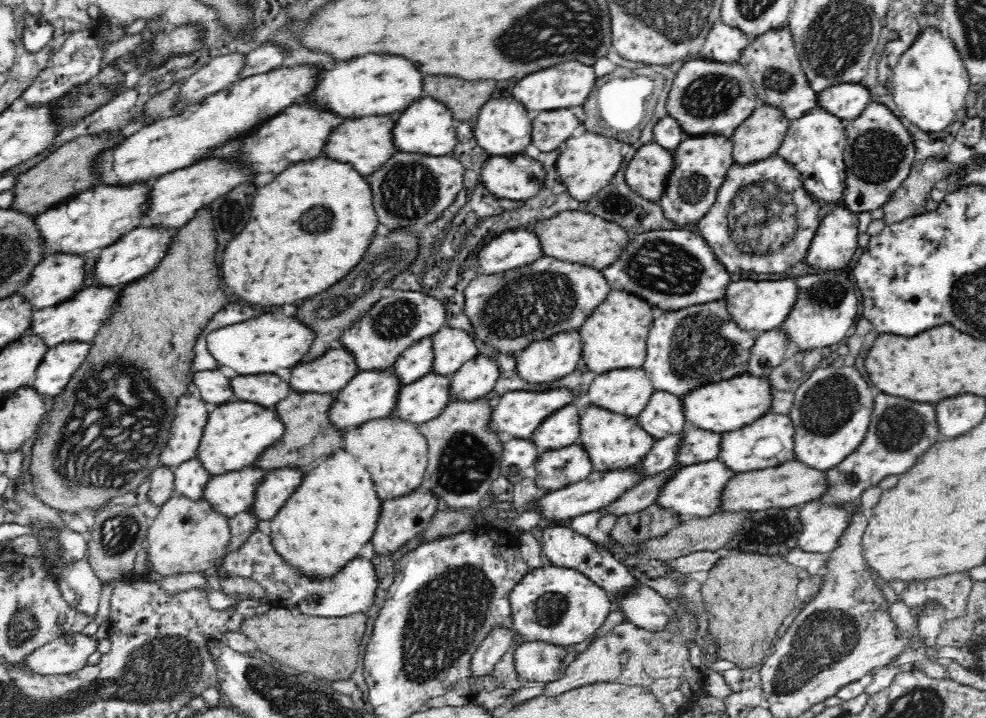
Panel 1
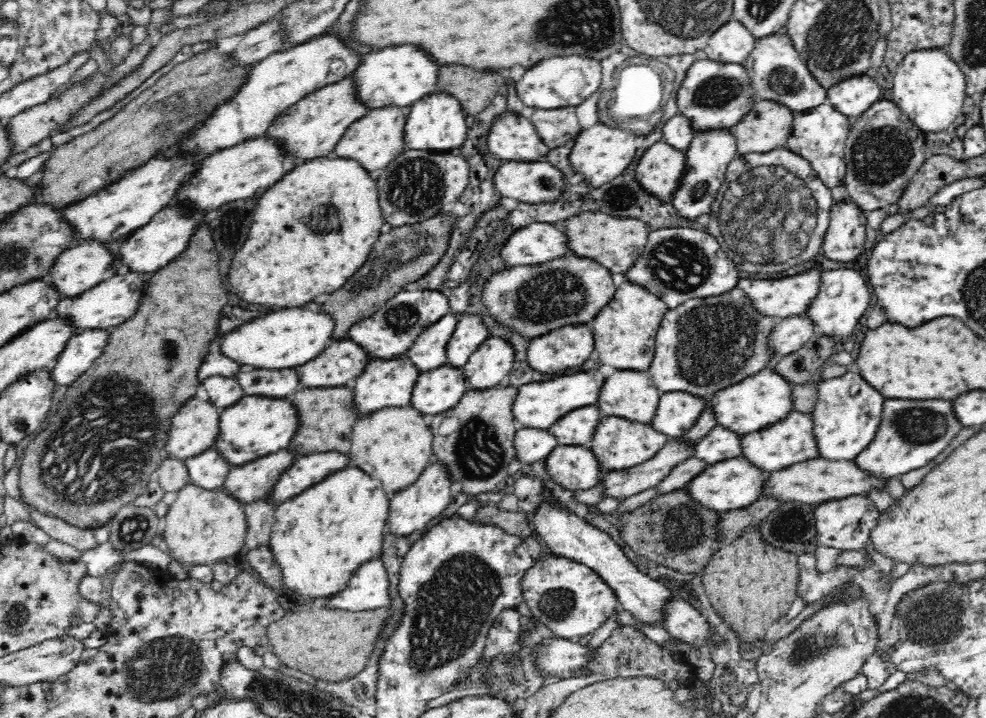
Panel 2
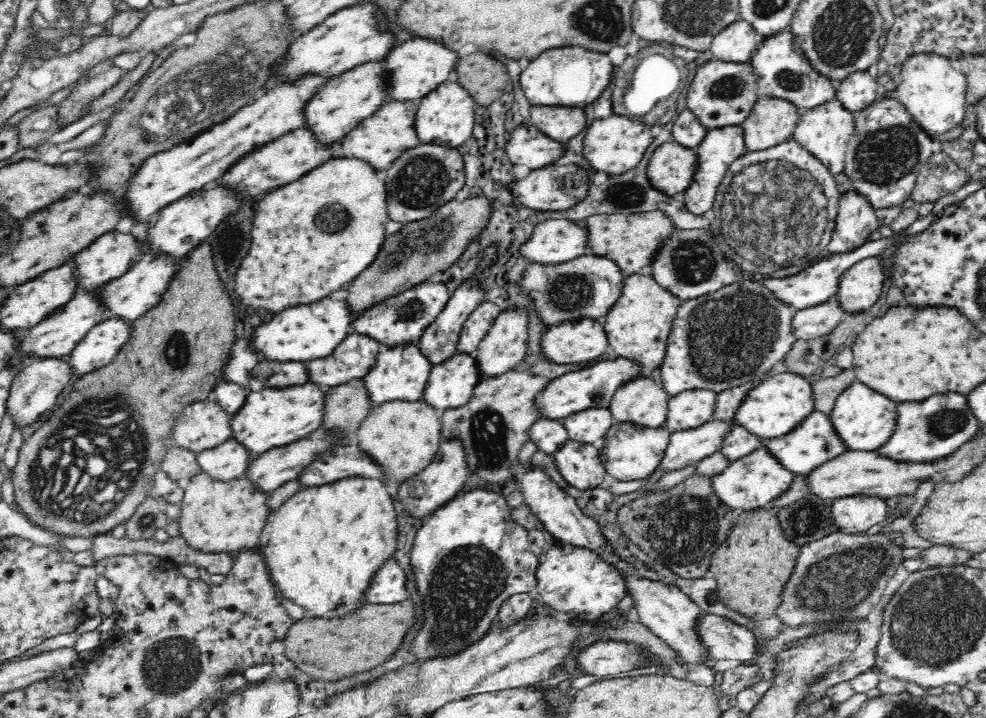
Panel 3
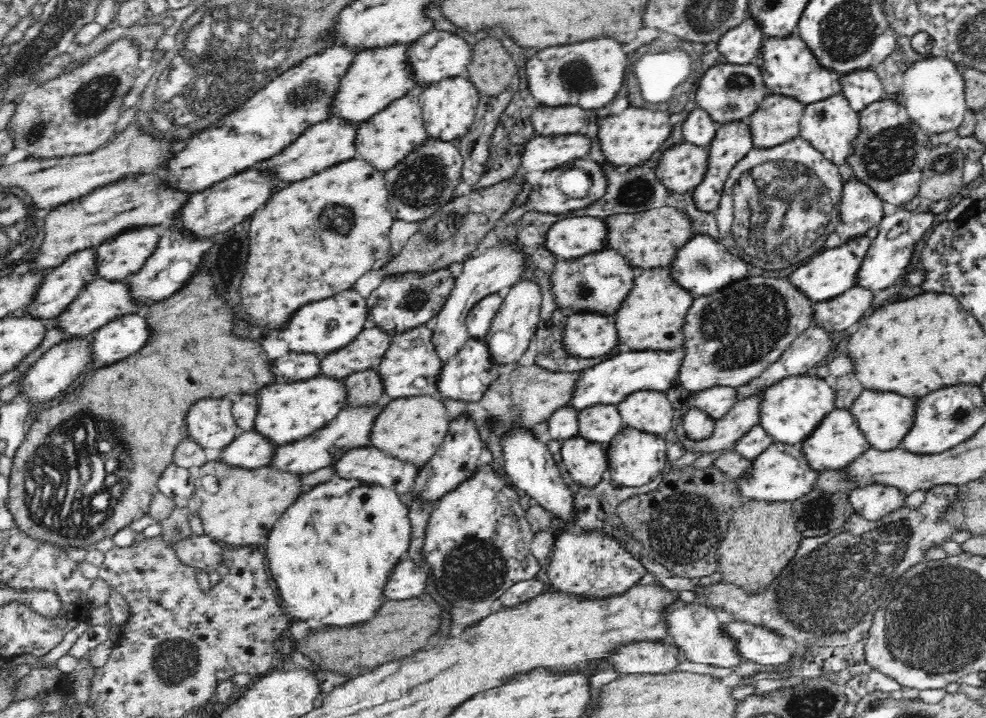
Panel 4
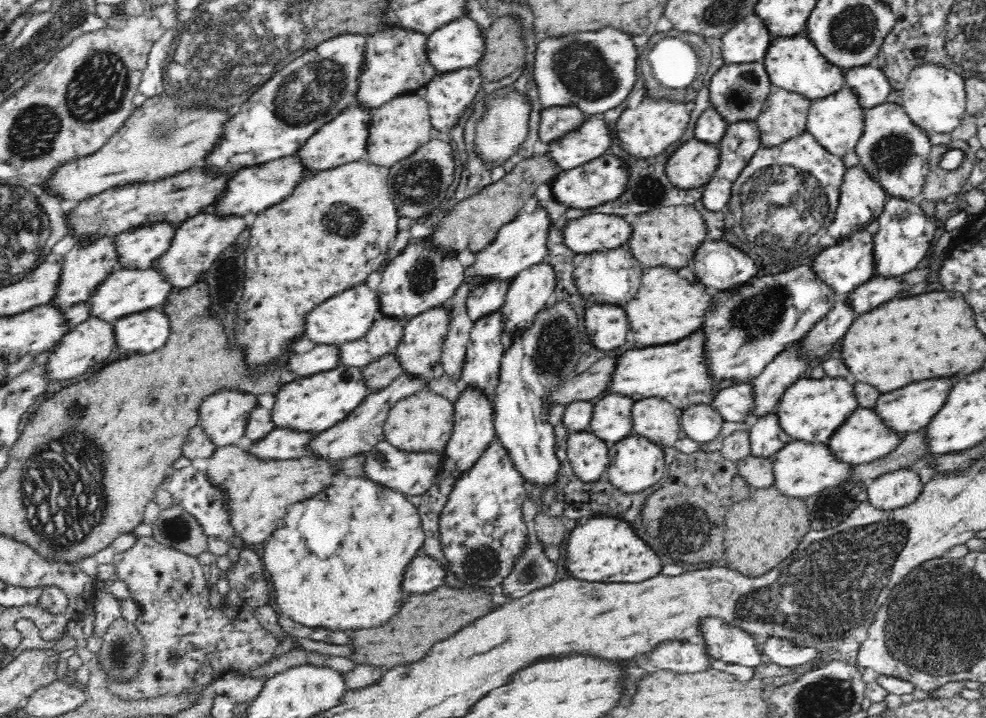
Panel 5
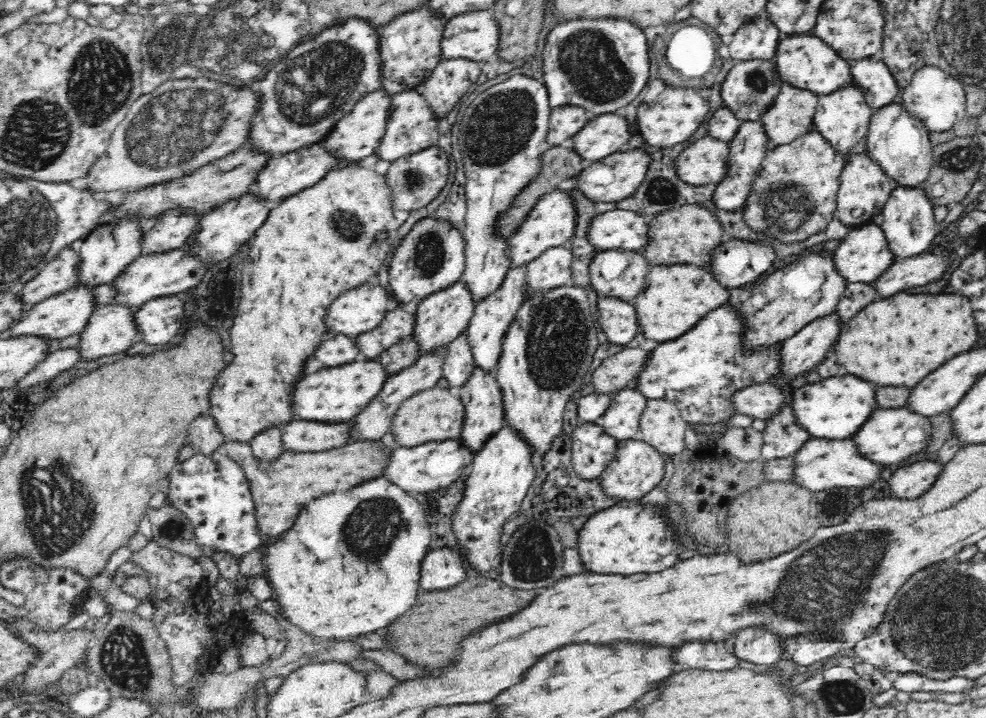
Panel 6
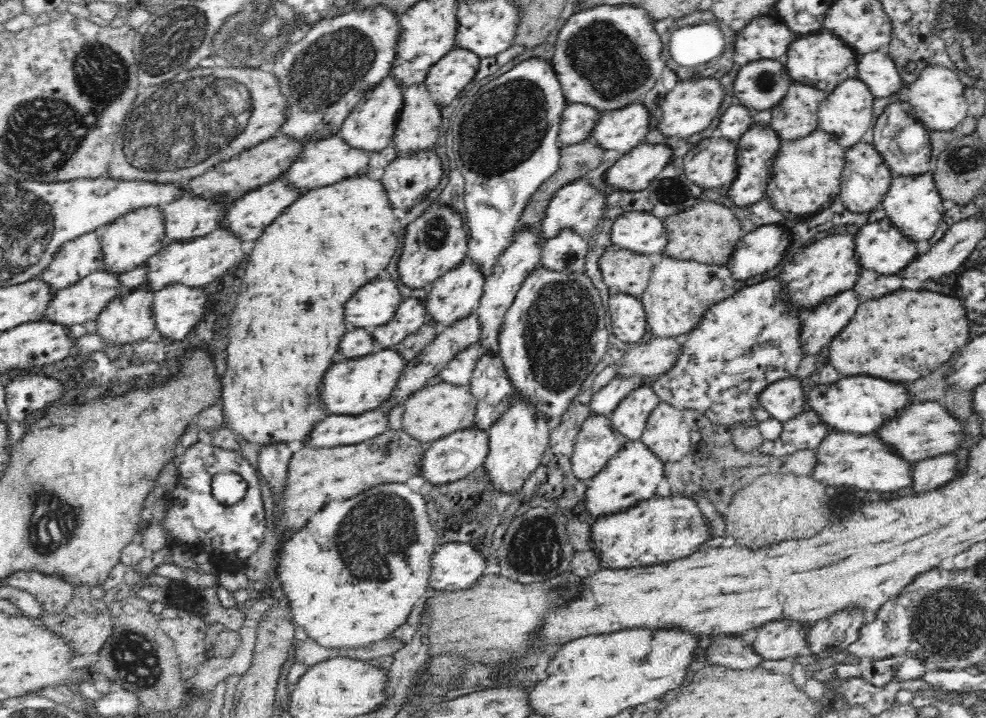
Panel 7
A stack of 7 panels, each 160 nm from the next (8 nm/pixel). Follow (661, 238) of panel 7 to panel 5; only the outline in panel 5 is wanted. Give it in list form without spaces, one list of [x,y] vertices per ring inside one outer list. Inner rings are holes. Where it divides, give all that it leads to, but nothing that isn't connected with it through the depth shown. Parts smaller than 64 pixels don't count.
[[[603,213],[571,221],[564,234],[565,246],[583,255],[628,246],[634,236],[629,217]]]

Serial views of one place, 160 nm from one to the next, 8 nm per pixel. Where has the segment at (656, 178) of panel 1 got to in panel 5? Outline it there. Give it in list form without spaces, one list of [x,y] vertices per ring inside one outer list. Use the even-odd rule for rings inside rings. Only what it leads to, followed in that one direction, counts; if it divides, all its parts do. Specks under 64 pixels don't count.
[[[693,138],[682,143],[668,158],[666,174],[681,189],[702,187],[714,176],[720,164],[720,147]]]

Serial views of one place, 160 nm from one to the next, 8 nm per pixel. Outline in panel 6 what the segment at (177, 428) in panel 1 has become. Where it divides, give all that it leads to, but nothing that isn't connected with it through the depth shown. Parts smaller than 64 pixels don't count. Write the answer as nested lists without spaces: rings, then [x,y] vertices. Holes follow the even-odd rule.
[[[354,164],[328,172],[324,180],[320,180],[318,184],[311,186],[304,192],[300,192],[300,194],[296,194],[296,196],[290,196],[288,200],[284,200],[284,204],[280,204],[276,210],[272,210],[272,214],[268,216],[268,222],[262,226],[260,234],[249,242],[250,252],[248,252],[248,257],[244,260],[244,266],[242,266],[242,302],[238,306],[238,316],[234,318],[234,326],[229,330],[230,336],[232,336],[229,352],[232,352],[234,360],[227,364],[224,370],[220,371],[210,394],[209,414],[214,417],[216,424],[220,427],[220,432],[224,436],[228,436],[232,441],[248,443],[252,438],[258,436],[259,433],[266,432],[266,430],[272,428],[282,429],[286,424],[300,419],[297,418],[296,411],[292,407],[292,394],[295,394],[296,382],[304,374],[306,360],[320,348],[320,344],[324,340],[332,338],[332,334],[328,332],[328,326],[326,326],[326,310],[344,292],[366,285],[368,278],[374,276],[384,266],[386,258],[391,258],[395,248],[402,240],[398,236],[398,229],[401,226],[396,222],[392,212],[391,190],[385,176],[380,175],[375,170]]]

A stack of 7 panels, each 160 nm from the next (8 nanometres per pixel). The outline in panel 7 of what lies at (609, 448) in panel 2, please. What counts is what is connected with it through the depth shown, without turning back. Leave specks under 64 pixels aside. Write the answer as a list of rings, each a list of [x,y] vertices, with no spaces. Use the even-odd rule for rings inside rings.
[[[628,441],[618,454],[615,454],[606,466],[590,479],[590,488],[586,490],[586,502],[582,512],[590,516],[608,516],[620,514],[637,506],[641,500],[654,497],[662,488],[665,464],[641,441]]]

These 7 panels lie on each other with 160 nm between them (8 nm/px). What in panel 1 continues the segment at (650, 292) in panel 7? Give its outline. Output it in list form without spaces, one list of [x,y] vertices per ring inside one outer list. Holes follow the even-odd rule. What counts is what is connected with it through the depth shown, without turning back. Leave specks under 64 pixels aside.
[[[612,290],[579,328],[583,360],[588,369],[596,375],[617,369],[643,369],[647,358],[648,332],[654,318],[650,302],[626,290]]]

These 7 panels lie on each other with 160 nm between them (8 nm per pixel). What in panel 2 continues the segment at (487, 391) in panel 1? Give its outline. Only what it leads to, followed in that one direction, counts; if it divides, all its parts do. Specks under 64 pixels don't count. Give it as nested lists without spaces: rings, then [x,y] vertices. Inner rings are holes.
[[[489,336],[463,368],[470,388],[485,389],[504,383],[514,364],[514,345],[506,338]]]

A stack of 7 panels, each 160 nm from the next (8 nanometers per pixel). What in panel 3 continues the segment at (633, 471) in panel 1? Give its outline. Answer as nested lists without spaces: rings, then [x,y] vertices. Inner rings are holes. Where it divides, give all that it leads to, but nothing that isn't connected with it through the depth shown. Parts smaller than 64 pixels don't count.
[[[711,419],[702,426],[672,431],[666,454],[660,464],[660,470],[675,471],[689,464],[697,464],[720,451],[722,442],[726,440],[732,426],[738,426],[738,421],[731,419]]]

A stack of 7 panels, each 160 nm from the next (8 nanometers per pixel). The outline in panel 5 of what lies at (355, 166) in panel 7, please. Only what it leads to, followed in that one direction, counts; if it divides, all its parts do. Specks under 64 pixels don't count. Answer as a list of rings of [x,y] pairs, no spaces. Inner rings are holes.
[[[296,155],[286,156],[286,158],[277,158],[276,160],[255,165],[254,167],[246,167],[238,169],[230,182],[226,192],[214,202],[207,210],[214,213],[222,213],[222,215],[234,214],[245,216],[248,213],[262,212],[274,204],[280,204],[282,198],[290,196],[294,192],[294,188],[306,178],[306,165],[302,163],[302,157]]]

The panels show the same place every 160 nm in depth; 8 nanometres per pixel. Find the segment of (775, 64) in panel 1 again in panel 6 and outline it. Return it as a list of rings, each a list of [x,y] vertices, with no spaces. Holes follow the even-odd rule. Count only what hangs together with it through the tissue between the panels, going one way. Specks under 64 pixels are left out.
[[[812,33],[810,36],[786,36],[786,40],[780,42],[776,50],[774,61],[783,84],[808,89],[819,95],[832,94],[844,85],[854,84],[850,63],[843,61],[832,45]]]

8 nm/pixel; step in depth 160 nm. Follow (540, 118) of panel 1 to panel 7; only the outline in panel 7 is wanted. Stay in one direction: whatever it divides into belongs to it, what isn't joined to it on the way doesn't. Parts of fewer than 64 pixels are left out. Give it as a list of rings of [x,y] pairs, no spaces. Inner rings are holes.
[[[569,103],[562,114],[560,141],[574,145],[591,140],[592,130],[596,128],[602,111],[588,103]]]

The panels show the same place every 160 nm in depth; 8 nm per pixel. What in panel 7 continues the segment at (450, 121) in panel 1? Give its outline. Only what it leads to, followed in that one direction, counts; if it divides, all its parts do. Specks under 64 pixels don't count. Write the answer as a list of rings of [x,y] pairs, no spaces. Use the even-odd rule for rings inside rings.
[[[455,46],[427,72],[425,83],[432,99],[443,106],[450,105],[459,92],[472,82],[480,68],[479,54],[468,47]]]

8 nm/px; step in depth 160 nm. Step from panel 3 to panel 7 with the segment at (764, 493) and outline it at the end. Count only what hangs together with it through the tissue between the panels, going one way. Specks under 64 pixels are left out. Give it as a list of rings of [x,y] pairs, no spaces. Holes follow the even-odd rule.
[[[832,431],[818,451],[818,466],[814,468],[812,477],[824,481],[826,486],[856,486],[860,490],[876,490],[876,492],[896,492],[900,488],[908,488],[914,484],[912,466],[914,462],[906,459],[882,439],[878,433],[861,435],[853,432]]]

